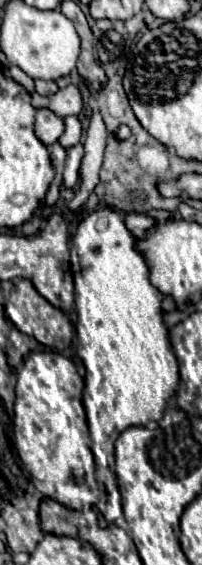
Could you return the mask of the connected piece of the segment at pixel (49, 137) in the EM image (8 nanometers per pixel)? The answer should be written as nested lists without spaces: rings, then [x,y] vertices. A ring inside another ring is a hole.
[[[37,109],[37,121],[35,121],[35,135],[45,143],[53,145],[65,131],[65,123],[61,117],[53,115],[49,109]]]

